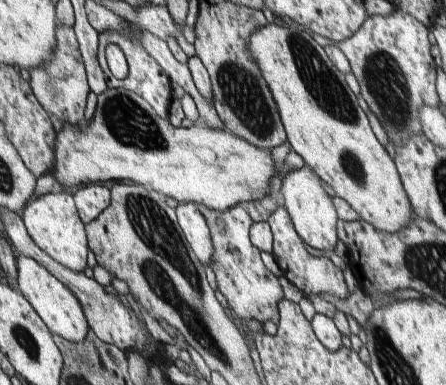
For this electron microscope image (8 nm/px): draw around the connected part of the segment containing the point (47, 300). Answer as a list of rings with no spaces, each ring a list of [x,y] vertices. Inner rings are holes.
[[[25,255],[16,256],[17,277],[19,290],[22,295],[35,307],[38,315],[41,316],[49,326],[50,331],[61,335],[70,342],[81,342],[88,333],[88,321],[79,299],[73,294],[72,289],[67,288],[47,268],[42,267],[34,258]]]

